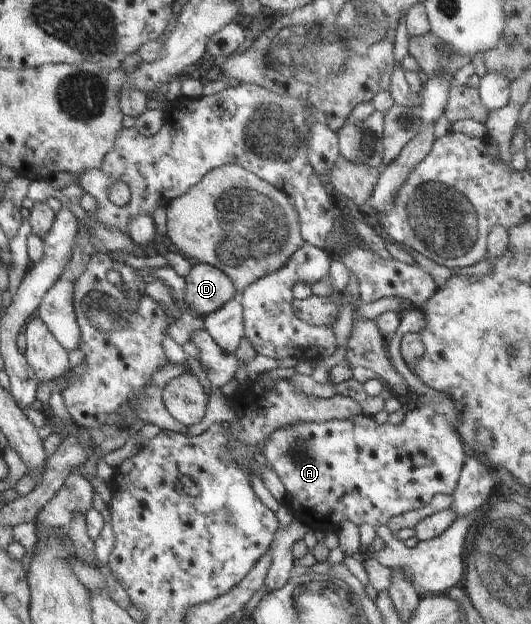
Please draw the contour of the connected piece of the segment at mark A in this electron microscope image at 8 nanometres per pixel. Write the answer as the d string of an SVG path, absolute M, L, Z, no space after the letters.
M415 309L404 312L393 336L386 343L386 355L392 371L400 374L408 390L416 393L420 402L412 411L405 412L401 424L376 424L372 417L355 415L343 420L296 422L274 430L262 446L261 454L284 487L283 503L292 516L308 530L326 532L344 520L356 527L368 524L374 528L386 525L393 516L425 506L437 493L450 495L456 487L466 458L455 428L449 422L457 420L459 413L443 394L426 387L404 365L400 356L400 340L407 333L418 333L424 326L422 315Z

